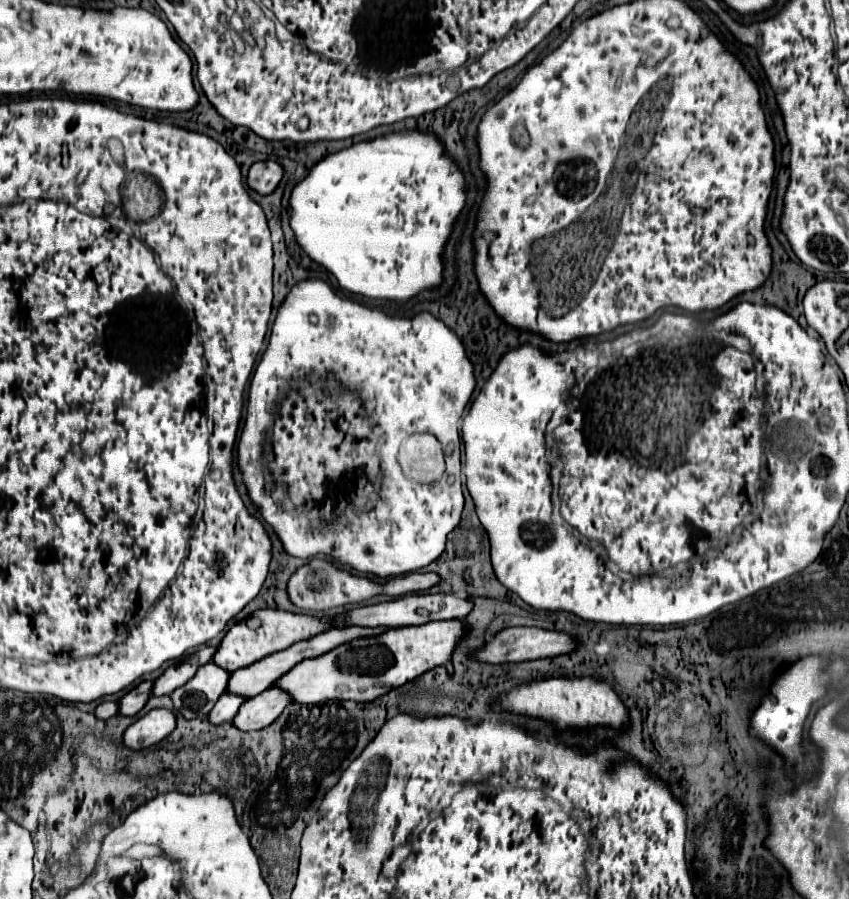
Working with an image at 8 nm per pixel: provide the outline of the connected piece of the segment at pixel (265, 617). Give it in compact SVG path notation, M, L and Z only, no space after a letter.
M263 609L255 611L251 617L235 623L229 633L225 635L219 653L215 653L215 663L227 671L237 671L241 667L247 667L271 653L277 653L281 649L291 647L297 641L305 641L315 637L317 633L329 631L333 627L333 617L313 617L313 615L303 615L303 613L289 613L289 611L279 611L279 609Z

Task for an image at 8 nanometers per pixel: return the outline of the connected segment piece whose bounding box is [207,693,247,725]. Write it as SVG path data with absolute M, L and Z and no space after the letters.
M225 693L223 697L219 697L219 701L215 703L215 709L209 713L209 723L213 725L221 725L225 721L233 721L233 717L237 715L239 707L247 701L247 697L243 695L235 695L235 693Z

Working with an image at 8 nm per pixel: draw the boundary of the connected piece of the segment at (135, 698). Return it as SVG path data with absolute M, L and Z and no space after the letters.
M143 681L139 683L135 689L131 689L121 701L121 715L137 715L145 705L147 701L151 699L153 695L153 681Z

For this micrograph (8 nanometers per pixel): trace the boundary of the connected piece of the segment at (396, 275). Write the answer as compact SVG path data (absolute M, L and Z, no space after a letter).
M389 133L373 141L355 143L321 159L291 193L291 227L305 253L331 271L351 293L373 299L407 301L423 289L439 285L441 251L453 221L465 205L465 179L431 133Z

